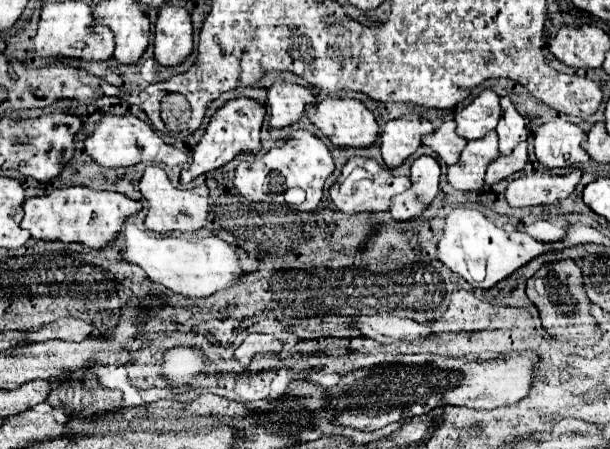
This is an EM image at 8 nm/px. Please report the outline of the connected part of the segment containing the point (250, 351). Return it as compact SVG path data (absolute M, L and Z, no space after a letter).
M248 334L246 340L234 352L234 358L246 368L254 356L268 352L272 354L282 352L282 342L276 340L272 334Z

